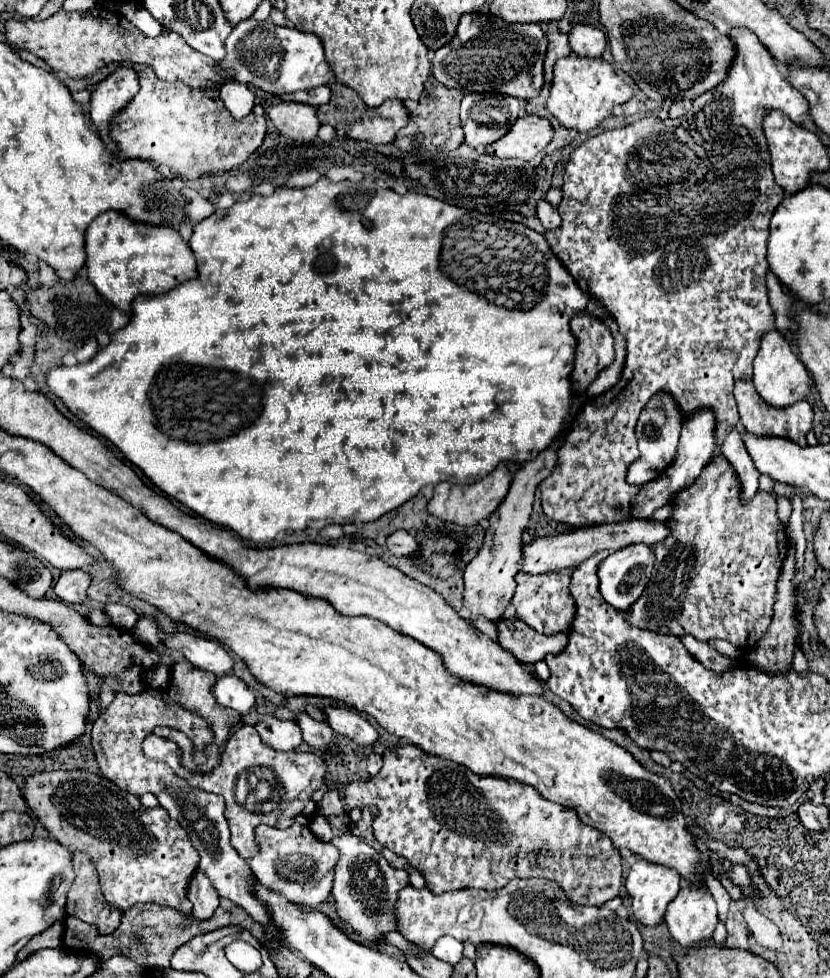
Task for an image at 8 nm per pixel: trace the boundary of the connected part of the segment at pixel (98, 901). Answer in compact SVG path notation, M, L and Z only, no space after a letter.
M73 854L73 870L75 882L67 894L67 914L97 926L101 934L111 934L111 930L117 928L123 912L105 902L97 882L95 866L87 854Z

